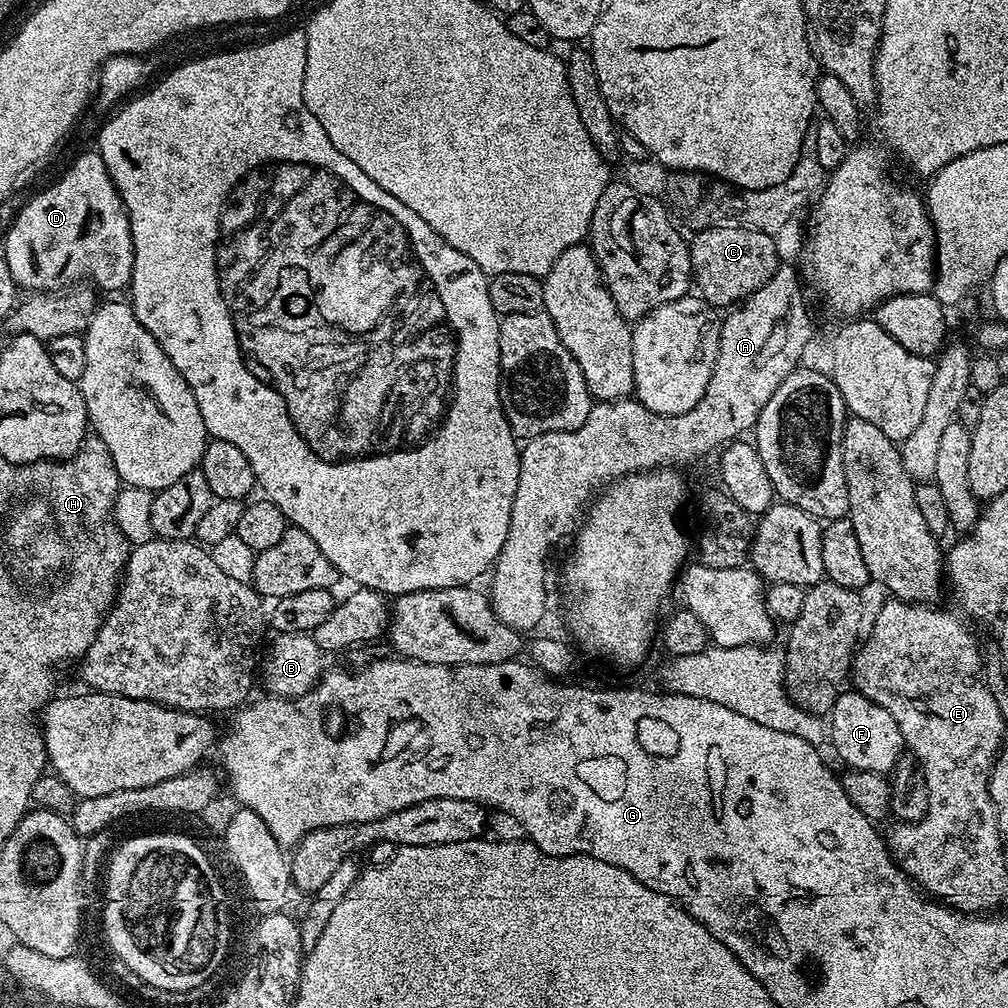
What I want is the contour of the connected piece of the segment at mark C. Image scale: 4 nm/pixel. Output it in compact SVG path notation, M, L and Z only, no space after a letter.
M707 228L696 232L693 237L688 249L692 278L695 287L700 287L698 292L702 299L717 310L739 305L763 284L770 282L782 263L782 257L776 253L777 241L765 232L745 228Z

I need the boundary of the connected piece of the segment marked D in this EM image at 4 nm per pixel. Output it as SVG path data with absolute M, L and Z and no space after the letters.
M92 150L92 152L84 152L72 165L68 168L68 173L65 174L61 180L56 180L49 186L45 192L40 192L20 213L16 216L16 221L8 228L8 233L4 236L4 252L2 252L2 259L6 262L6 266L10 266L10 274L14 278L17 289L27 291L32 294L60 294L65 290L71 289L73 286L80 286L83 280L89 280L101 293L116 292L119 288L127 289L132 282L132 271L134 270L134 242L130 234L130 222L128 215L124 209L122 198L118 194L118 190L114 186L114 182L110 178L110 174L106 170L106 166L102 162L99 151Z

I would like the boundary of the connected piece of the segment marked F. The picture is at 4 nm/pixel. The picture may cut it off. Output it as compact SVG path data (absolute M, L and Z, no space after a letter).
M843 692L838 702L834 702L830 719L830 744L832 740L833 750L848 763L849 769L888 774L906 750L900 724L894 722L890 710L882 710L878 702L870 702L870 698L860 692Z

